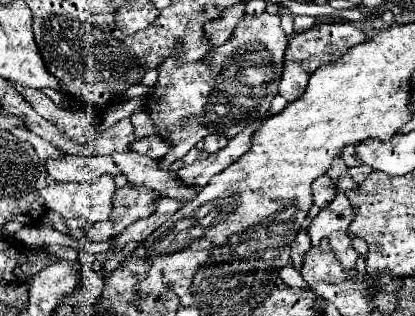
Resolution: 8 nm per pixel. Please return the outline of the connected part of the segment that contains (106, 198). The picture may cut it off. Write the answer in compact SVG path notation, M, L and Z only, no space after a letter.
M104 174L94 184L52 182L40 190L40 194L46 202L46 208L58 212L62 218L82 216L94 224L110 216L114 190L114 178Z

